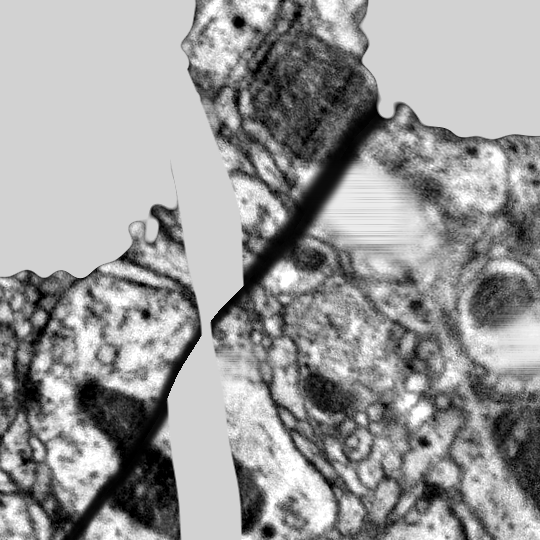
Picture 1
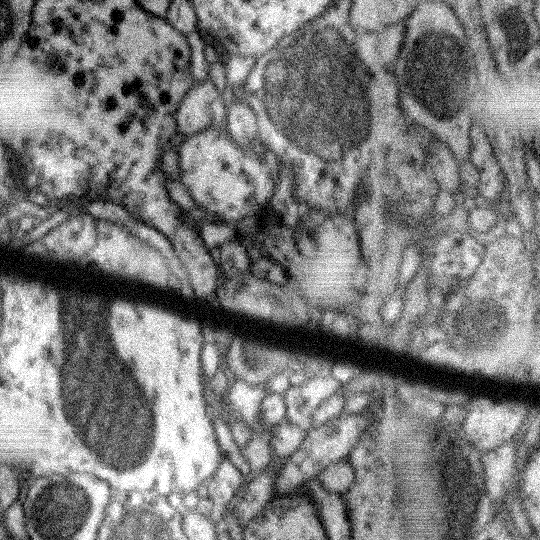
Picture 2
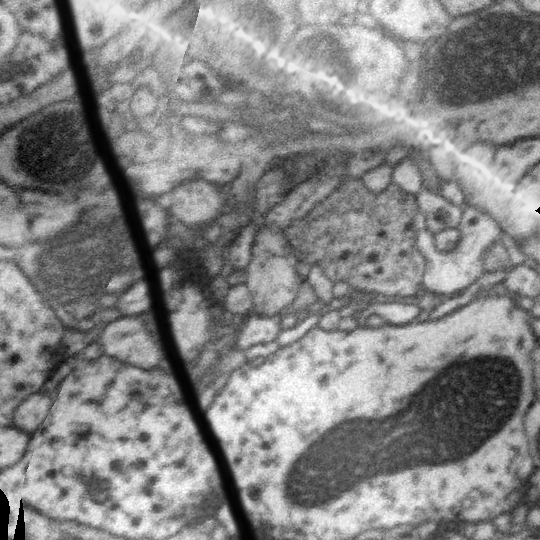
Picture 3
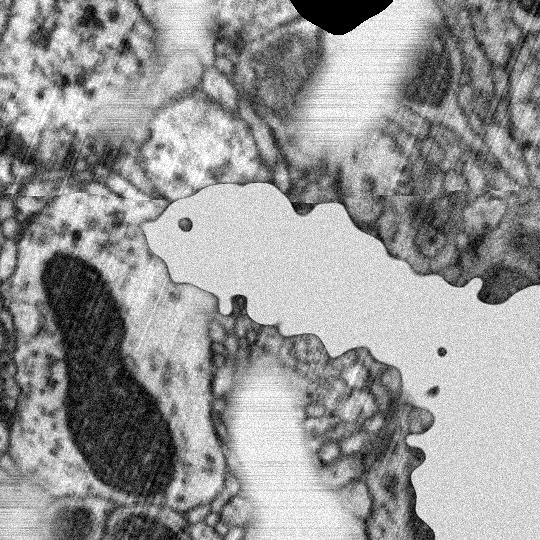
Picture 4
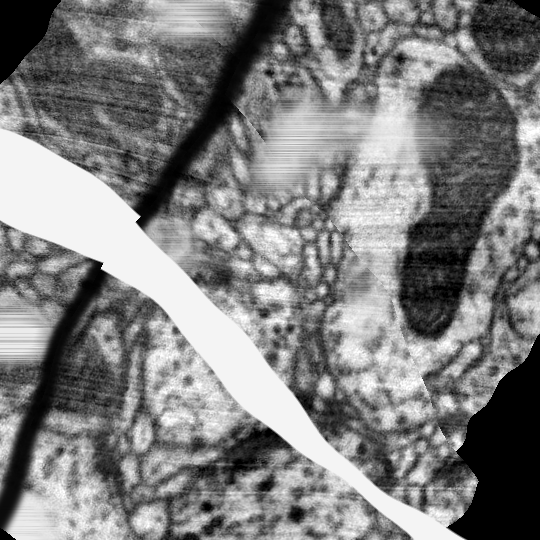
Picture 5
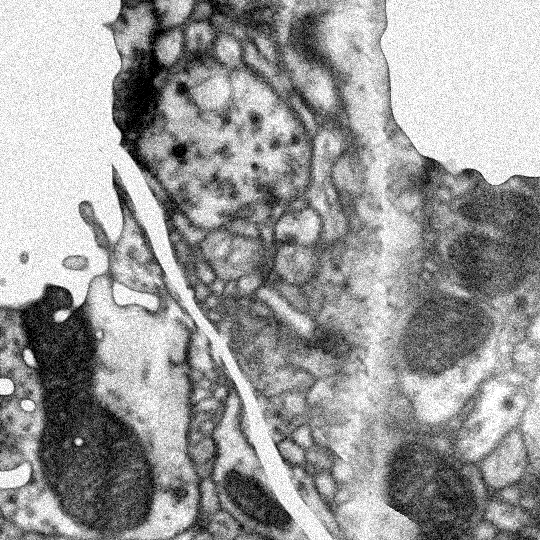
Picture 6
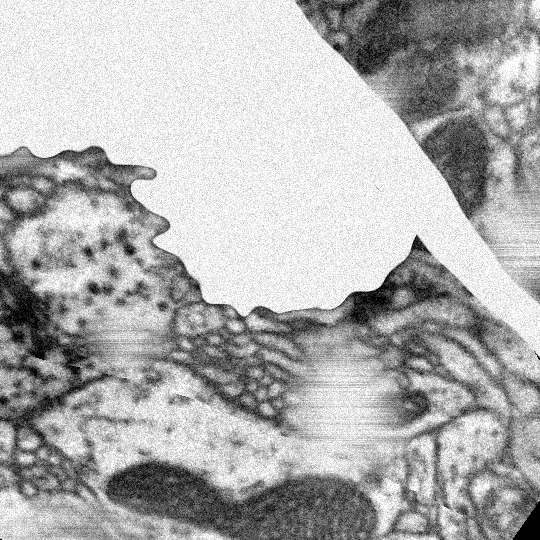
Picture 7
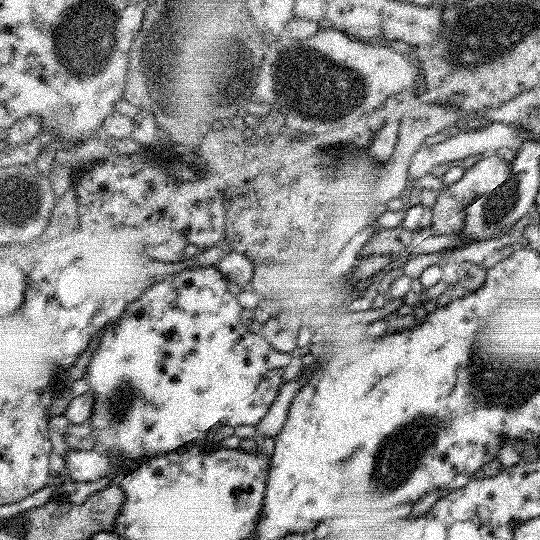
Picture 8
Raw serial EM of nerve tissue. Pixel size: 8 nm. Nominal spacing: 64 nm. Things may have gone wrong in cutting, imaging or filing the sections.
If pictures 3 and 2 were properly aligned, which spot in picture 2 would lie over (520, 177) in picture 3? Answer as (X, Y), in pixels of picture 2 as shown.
(314, 518)

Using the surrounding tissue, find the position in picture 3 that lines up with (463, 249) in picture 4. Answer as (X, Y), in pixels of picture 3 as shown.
(226, 97)

